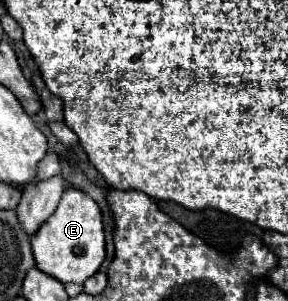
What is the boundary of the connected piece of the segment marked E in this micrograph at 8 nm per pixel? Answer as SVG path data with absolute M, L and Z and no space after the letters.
M75 187L65 189L55 213L41 225L35 239L31 239L31 249L41 271L49 273L61 283L85 283L99 271L107 255L99 205L87 193Z

